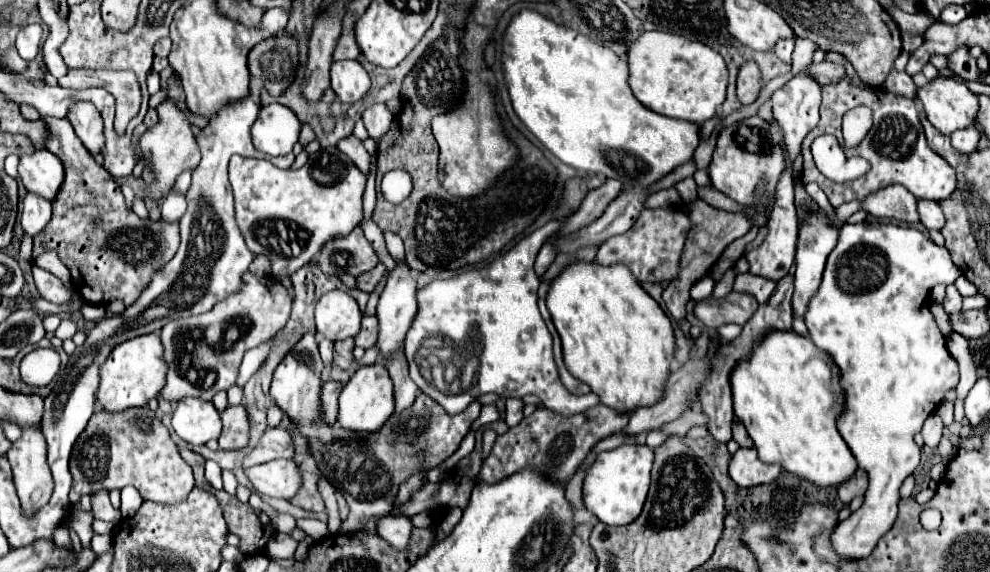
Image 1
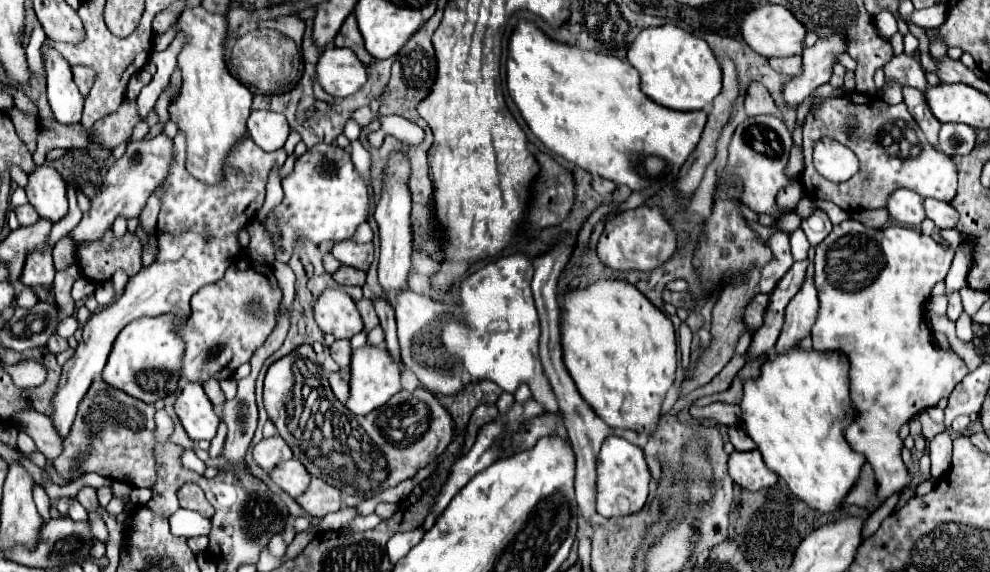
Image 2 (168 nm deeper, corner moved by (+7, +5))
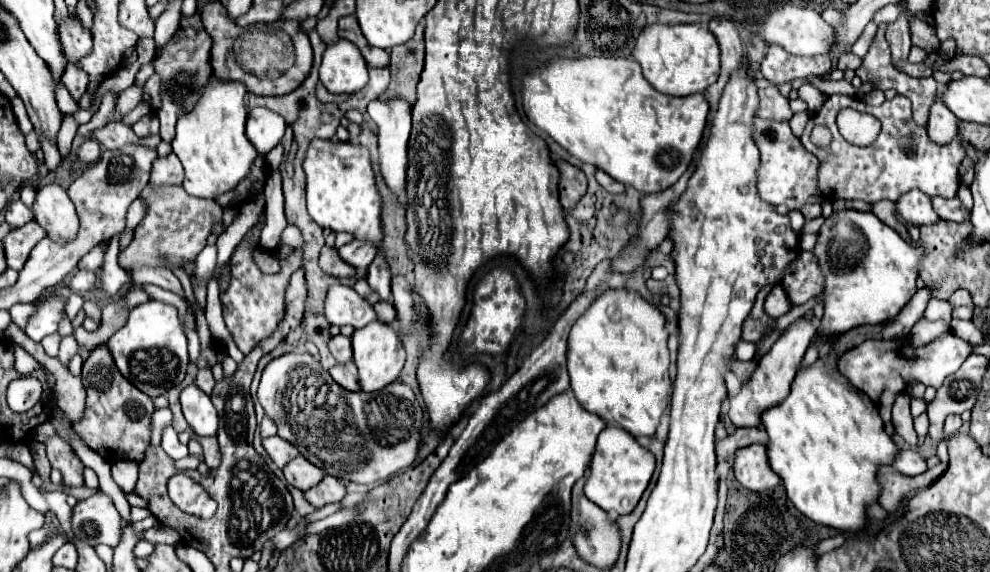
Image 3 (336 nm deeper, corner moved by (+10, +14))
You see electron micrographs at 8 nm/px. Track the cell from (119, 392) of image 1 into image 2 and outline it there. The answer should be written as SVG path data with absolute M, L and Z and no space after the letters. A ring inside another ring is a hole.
M162 314L156 318L142 318L136 322L130 322L116 338L110 358L106 362L106 368L102 372L104 382L112 384L118 390L124 390L126 394L146 402L154 404L160 398L166 398L170 392L176 392L178 388L178 372L180 372L180 358L184 356L184 342L180 342L180 336L172 330L172 322L186 322L188 318L178 314Z

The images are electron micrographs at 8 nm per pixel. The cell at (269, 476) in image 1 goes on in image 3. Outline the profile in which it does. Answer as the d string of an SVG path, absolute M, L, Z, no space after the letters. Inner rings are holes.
M299 455L299 457L291 459L291 461L283 467L283 475L285 475L285 479L287 479L293 487L297 487L297 489L301 489L301 491L307 491L309 487L317 485L317 481L321 481L323 471L317 469L313 463L309 463L305 457Z

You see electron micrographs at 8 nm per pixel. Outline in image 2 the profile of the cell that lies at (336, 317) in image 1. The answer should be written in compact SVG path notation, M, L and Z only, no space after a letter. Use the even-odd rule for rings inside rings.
M328 288L328 290L324 290L324 294L318 298L318 302L314 306L314 316L316 316L316 322L318 322L320 330L324 334L332 334L334 338L352 338L354 334L362 332L362 328L364 328L364 322L360 318L360 312L356 310L356 304L340 288Z

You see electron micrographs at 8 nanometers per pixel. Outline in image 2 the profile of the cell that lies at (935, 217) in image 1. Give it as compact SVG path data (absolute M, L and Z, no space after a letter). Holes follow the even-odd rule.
M926 198L924 208L926 208L926 216L936 224L936 228L954 228L958 222L956 210L946 202Z

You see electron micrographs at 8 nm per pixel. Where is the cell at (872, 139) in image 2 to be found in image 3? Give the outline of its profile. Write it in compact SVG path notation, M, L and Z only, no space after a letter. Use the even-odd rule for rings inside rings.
M829 95L823 103L823 107L819 111L815 111L811 115L811 121L805 127L805 133L801 137L803 147L817 155L817 157L825 157L825 161L821 161L817 177L819 177L819 191L823 193L825 199L861 199L867 203L875 203L881 199L891 199L895 201L901 193L909 191L909 189L921 189L923 193L927 193L929 197L939 195L939 197L955 197L957 189L959 189L959 165L965 157L965 149L959 141L951 141L945 147L937 147L929 141L927 137L927 129L919 127L913 117L911 117L911 103L907 97L895 95L891 101L885 101L879 107L867 105L863 101L859 101L857 97L849 97L849 95ZM845 107L853 107L857 111L863 113L871 113L873 117L877 117L881 121L881 133L875 139L875 143L867 145L867 147L857 147L847 143L837 129L835 117L841 109ZM823 125L831 131L833 141L827 147L817 147L811 143L811 131L813 127Z

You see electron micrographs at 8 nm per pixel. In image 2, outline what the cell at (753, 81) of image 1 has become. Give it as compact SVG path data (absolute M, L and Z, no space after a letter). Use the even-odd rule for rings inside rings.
M758 82L750 84L748 94L746 94L746 100L744 100L744 106L746 106L746 114L748 116L758 116L758 114L780 116L780 110L774 104L770 92L762 84L758 84Z

